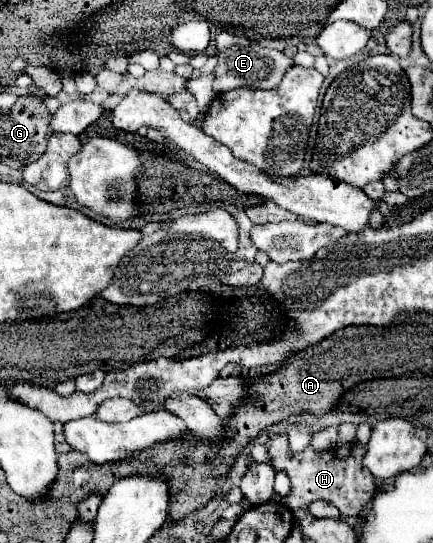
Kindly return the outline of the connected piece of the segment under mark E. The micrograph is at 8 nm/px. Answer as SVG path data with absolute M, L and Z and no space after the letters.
M220 30L220 34L216 36L216 48L218 48L218 68L216 68L216 80L214 80L212 90L218 94L234 90L238 86L270 90L270 88L278 86L286 68L290 68L294 64L280 50L262 48L256 42L244 38L242 34L230 34L228 30Z

